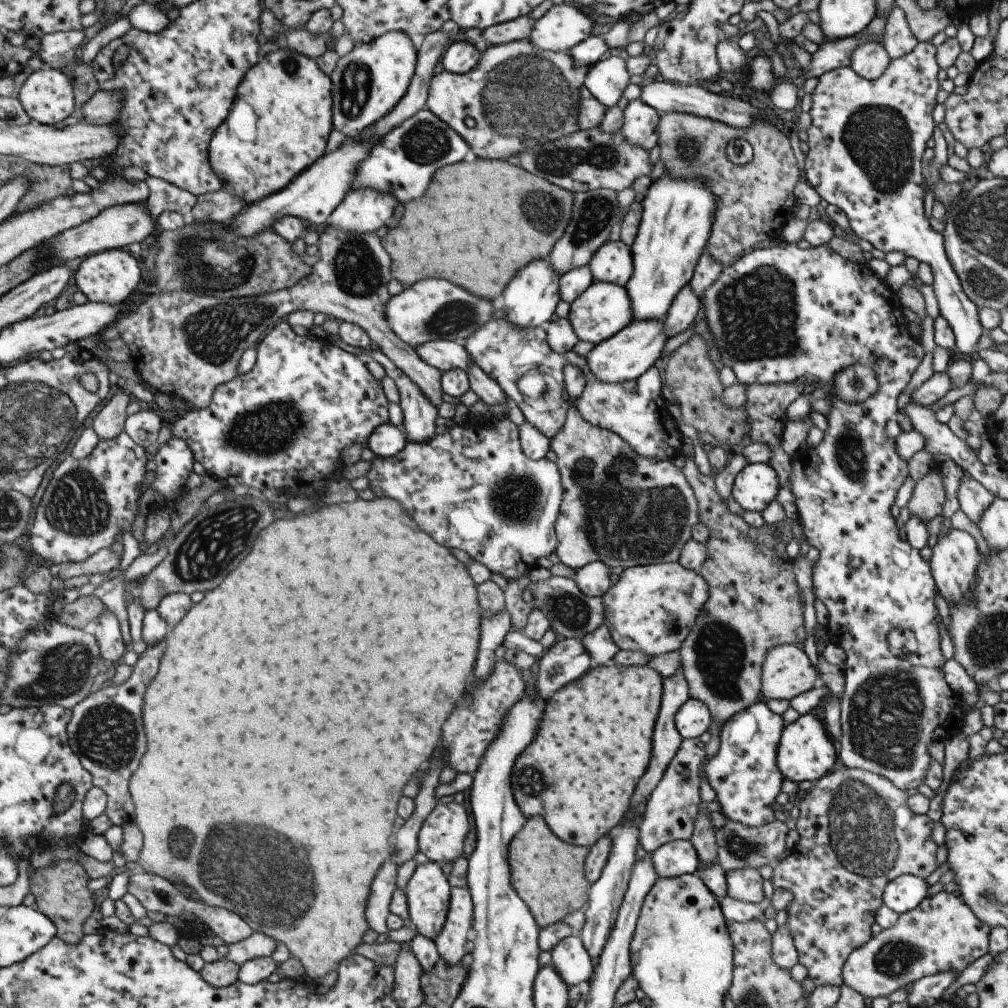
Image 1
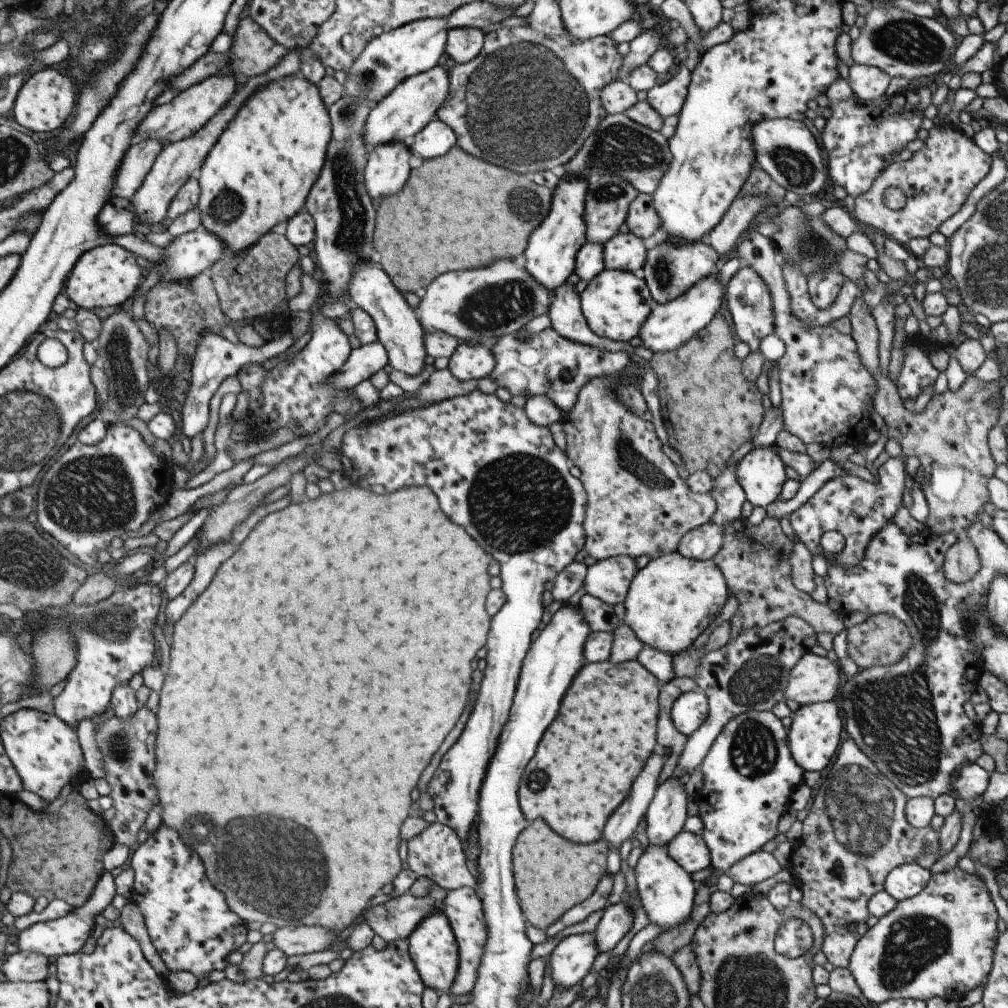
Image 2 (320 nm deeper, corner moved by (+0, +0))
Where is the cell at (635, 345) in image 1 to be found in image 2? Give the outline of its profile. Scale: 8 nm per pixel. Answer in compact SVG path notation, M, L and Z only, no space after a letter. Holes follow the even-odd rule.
M716 268L711 275L703 277L676 299L662 305L656 303L641 325L638 334L641 345L651 350L652 353L674 351L674 348L685 343L700 328L707 326L717 314L721 298L725 293L724 286L716 279L715 272L717 272Z

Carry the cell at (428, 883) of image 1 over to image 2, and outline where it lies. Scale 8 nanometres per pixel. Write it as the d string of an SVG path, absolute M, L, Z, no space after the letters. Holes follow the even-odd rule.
M443 912L425 916L408 936L408 953L425 987L447 994L458 971L458 946Z

